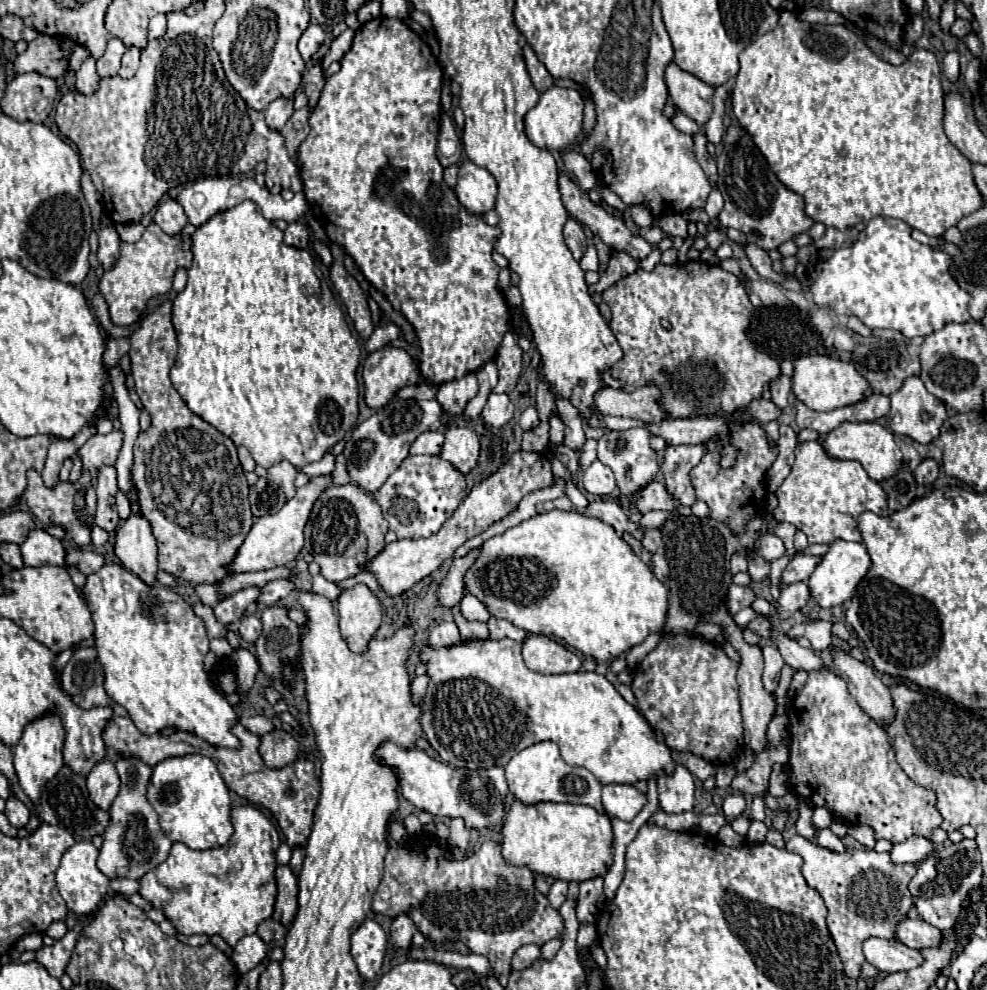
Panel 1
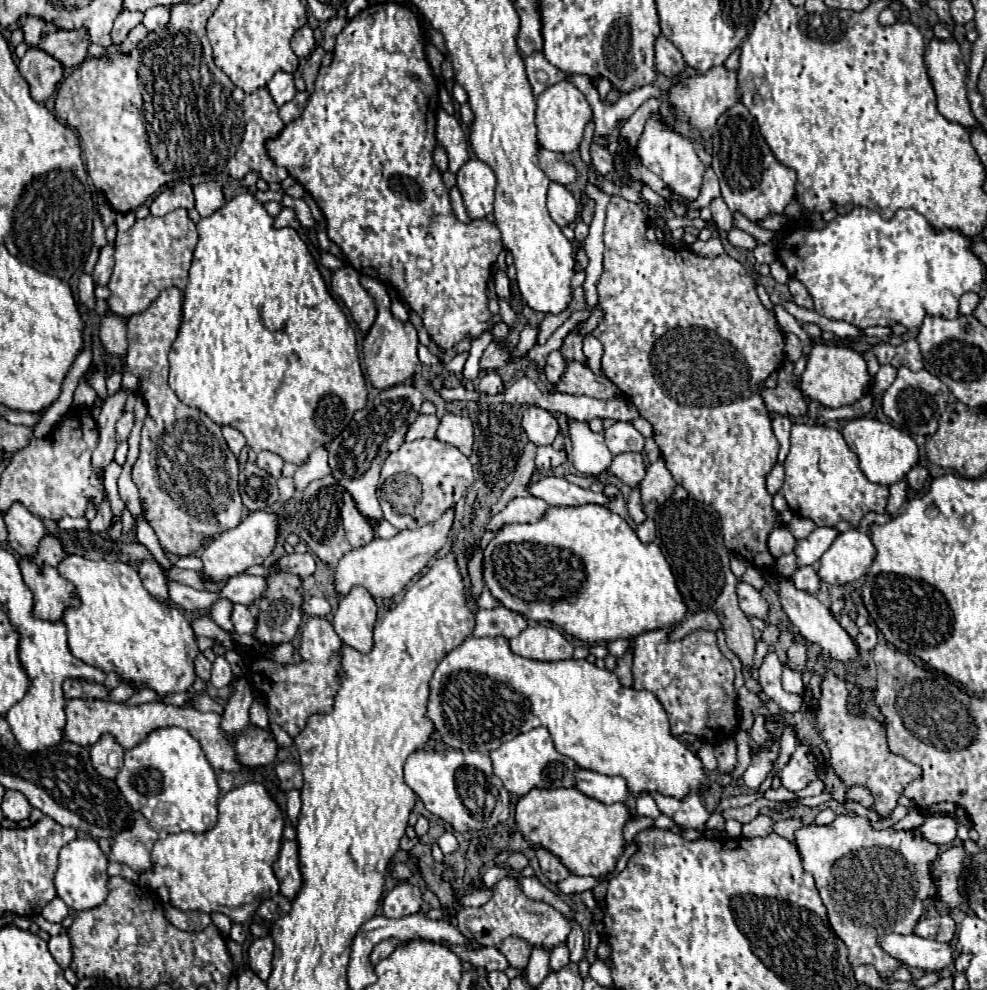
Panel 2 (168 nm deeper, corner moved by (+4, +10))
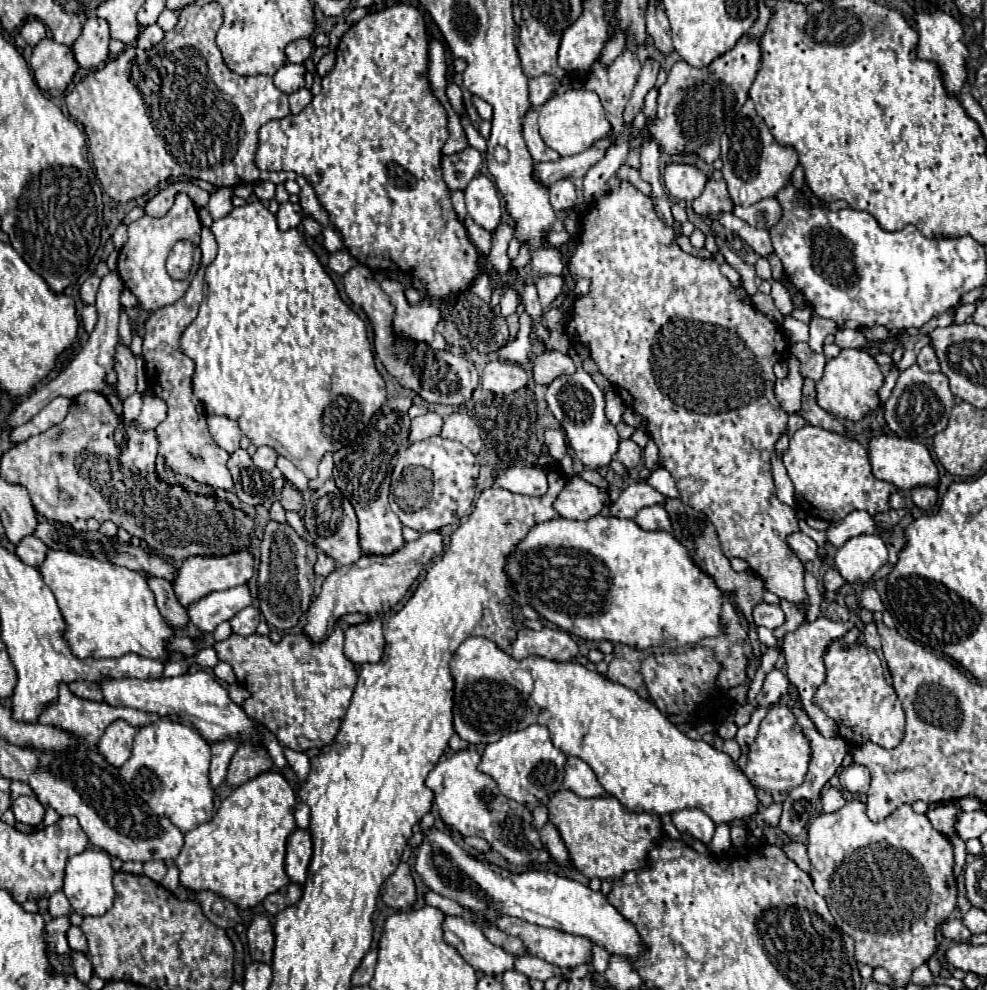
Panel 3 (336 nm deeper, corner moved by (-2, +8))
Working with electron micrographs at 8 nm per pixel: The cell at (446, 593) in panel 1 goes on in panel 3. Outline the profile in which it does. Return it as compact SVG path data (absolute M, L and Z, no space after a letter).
M573 476L565 490L561 490L559 498L555 500L555 510L563 518L575 520L589 520L599 514L609 504L609 494L603 488L597 488L585 482L581 476Z

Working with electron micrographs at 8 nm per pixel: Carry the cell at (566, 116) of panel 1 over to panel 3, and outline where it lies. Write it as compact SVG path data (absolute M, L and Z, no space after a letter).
M569 88L565 94L551 98L539 110L539 132L549 148L561 156L575 156L591 148L597 140L607 138L611 124L605 116L603 104L595 92Z

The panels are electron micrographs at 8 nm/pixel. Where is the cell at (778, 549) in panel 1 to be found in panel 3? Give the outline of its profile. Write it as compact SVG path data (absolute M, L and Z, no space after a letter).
M795 532L787 538L787 544L797 552L797 556L801 558L801 562L809 562L815 560L819 556L819 546L813 538L809 538L803 532Z

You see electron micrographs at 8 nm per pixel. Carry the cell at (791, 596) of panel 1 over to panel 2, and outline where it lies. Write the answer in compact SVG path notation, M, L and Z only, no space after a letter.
M803 566L799 568L793 576L791 576L791 582L795 584L795 588L799 590L805 590L805 592L817 592L819 586L821 586L821 580L817 576L817 572L811 568L811 566Z

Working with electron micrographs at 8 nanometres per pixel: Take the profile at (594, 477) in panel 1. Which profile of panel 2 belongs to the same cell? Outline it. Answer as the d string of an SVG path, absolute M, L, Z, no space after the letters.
M569 420L571 460L583 476L599 476L611 466L611 452L603 444L601 434L593 434L587 424Z

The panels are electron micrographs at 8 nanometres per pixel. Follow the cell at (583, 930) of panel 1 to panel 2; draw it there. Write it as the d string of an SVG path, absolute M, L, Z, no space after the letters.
M557 944L553 950L551 950L551 970L555 968L563 968L563 964L569 962L569 948L567 944Z

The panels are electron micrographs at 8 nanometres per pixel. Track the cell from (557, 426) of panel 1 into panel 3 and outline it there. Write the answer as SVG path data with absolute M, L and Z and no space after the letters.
M524 311L519 316L517 336L511 342L507 342L503 348L499 348L497 356L503 358L503 360L509 360L509 362L517 362L517 364L523 364L523 362L531 360L531 341L529 338L531 325L532 319Z

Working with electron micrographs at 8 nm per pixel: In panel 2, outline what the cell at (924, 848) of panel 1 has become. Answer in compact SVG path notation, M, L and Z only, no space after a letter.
M929 816L921 826L911 830L913 836L921 836L937 846L951 844L957 836L957 820L953 816Z

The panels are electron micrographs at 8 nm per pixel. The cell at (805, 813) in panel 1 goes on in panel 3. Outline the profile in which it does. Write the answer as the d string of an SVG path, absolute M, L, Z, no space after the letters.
M787 842L785 844L785 854L803 870L803 872L809 872L811 864L809 864L809 858L807 858L807 848L799 842Z

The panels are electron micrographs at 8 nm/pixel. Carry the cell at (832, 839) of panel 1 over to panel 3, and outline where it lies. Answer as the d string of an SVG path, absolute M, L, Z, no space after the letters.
M829 788L829 790L825 790L823 796L821 796L821 804L823 804L823 812L839 810L839 808L845 804L843 792L841 792L839 788Z

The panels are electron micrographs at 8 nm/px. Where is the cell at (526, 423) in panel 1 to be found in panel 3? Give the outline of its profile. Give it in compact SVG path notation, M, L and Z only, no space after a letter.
M557 428L545 430L545 442L547 442L547 456L551 456L555 460L561 460L565 456L567 444L565 444L565 436L561 430L557 430Z

